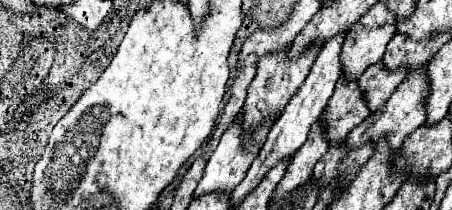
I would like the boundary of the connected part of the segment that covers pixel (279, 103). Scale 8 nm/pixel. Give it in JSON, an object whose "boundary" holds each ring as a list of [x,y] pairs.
{"boundary":[[[313,42],[309,48],[305,48],[295,58],[289,56],[289,50],[269,52],[269,54],[263,54],[263,58],[259,58],[257,76],[251,82],[251,88],[247,92],[247,100],[245,100],[245,106],[243,106],[243,128],[245,128],[247,134],[251,134],[261,120],[265,120],[267,116],[281,112],[285,108],[285,104],[291,100],[291,96],[297,92],[297,88],[307,78],[307,72],[311,70],[315,56],[319,54],[319,48],[321,48],[321,44]]]}

